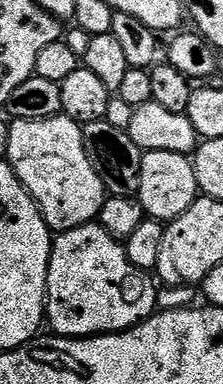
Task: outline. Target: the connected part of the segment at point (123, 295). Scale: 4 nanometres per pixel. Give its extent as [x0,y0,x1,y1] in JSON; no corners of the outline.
[45,222,156,338]

